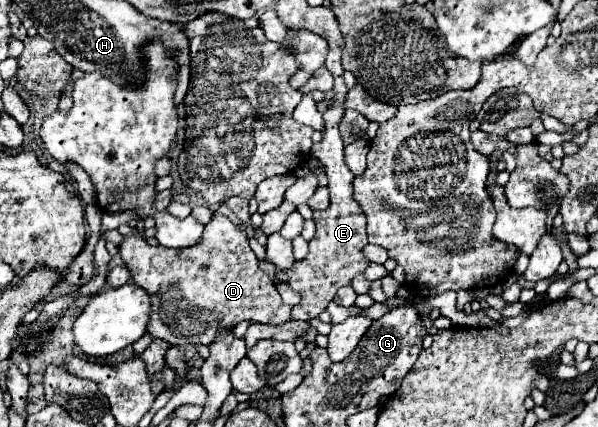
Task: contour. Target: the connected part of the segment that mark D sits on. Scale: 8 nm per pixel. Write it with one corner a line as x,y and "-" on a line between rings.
214,214
204,228
202,242
192,248
166,248
150,246
140,236
126,236
120,244
120,256
128,270
132,272
134,284
142,286
150,296
150,320
148,332
154,338
166,340
170,346
182,344
210,344
220,330
230,330
242,320
260,322
260,324
282,324
290,320
292,306
280,300
280,294
274,282
258,268
258,258
248,246
248,236
232,224
226,216

